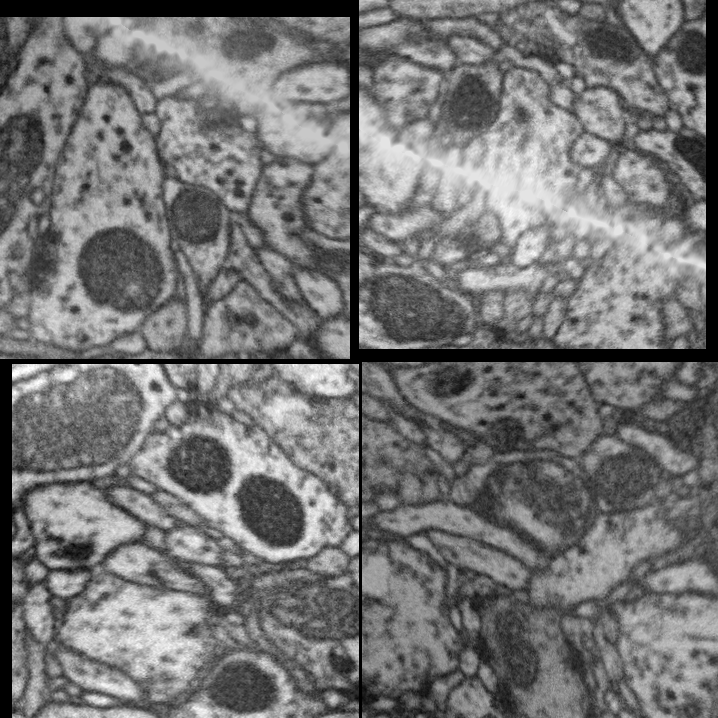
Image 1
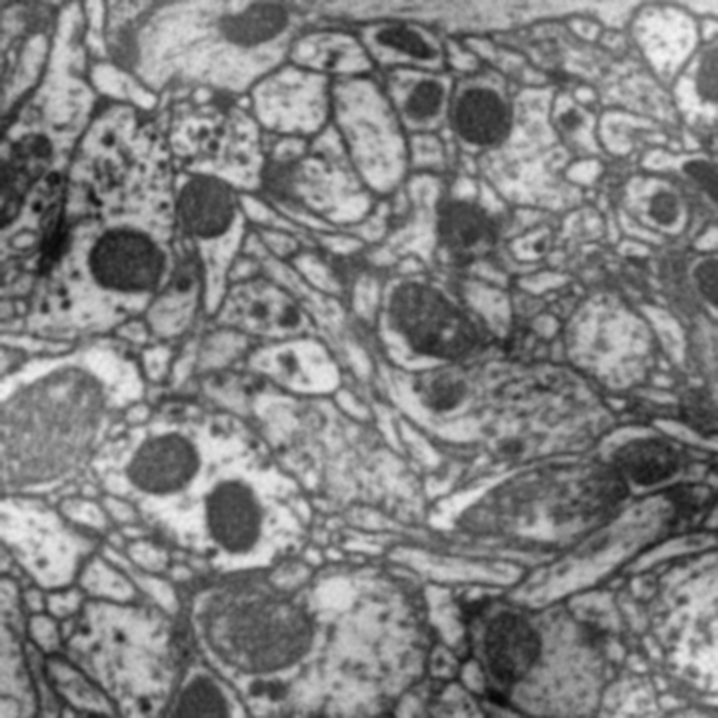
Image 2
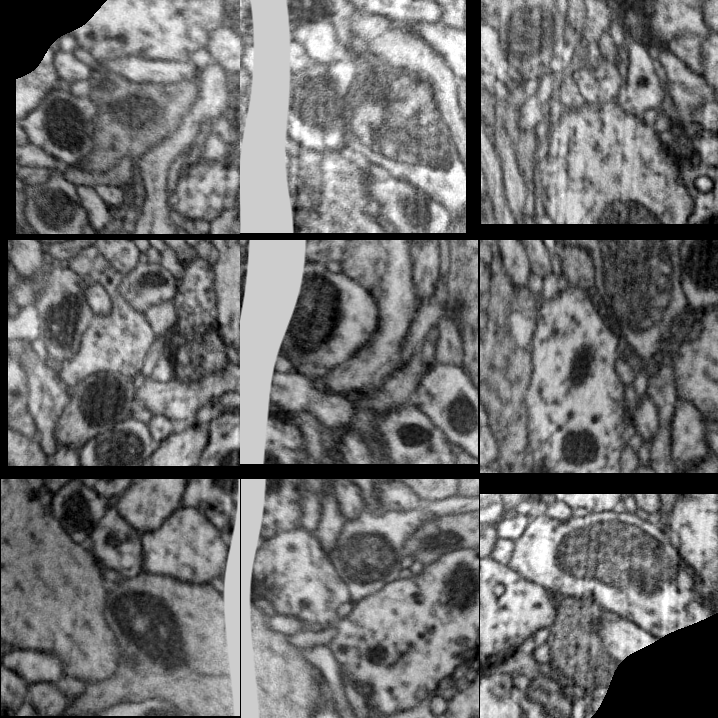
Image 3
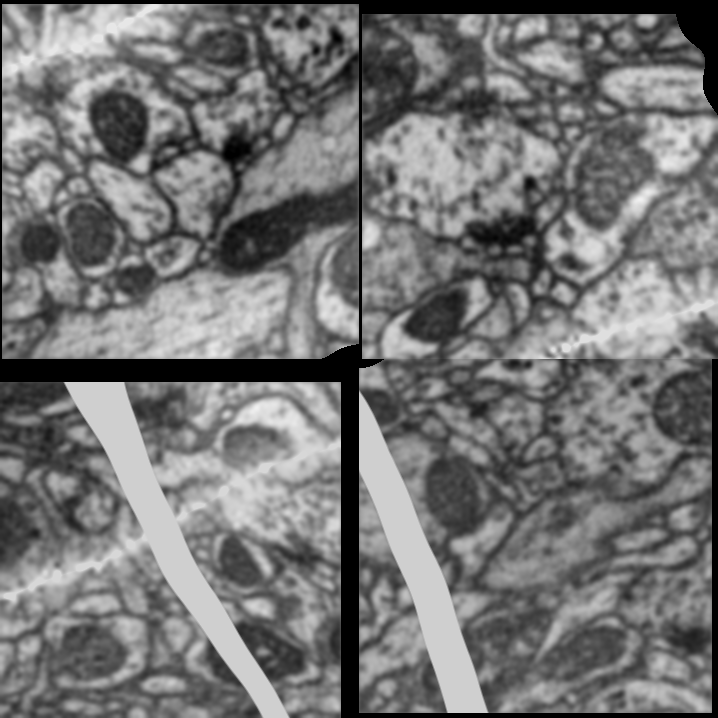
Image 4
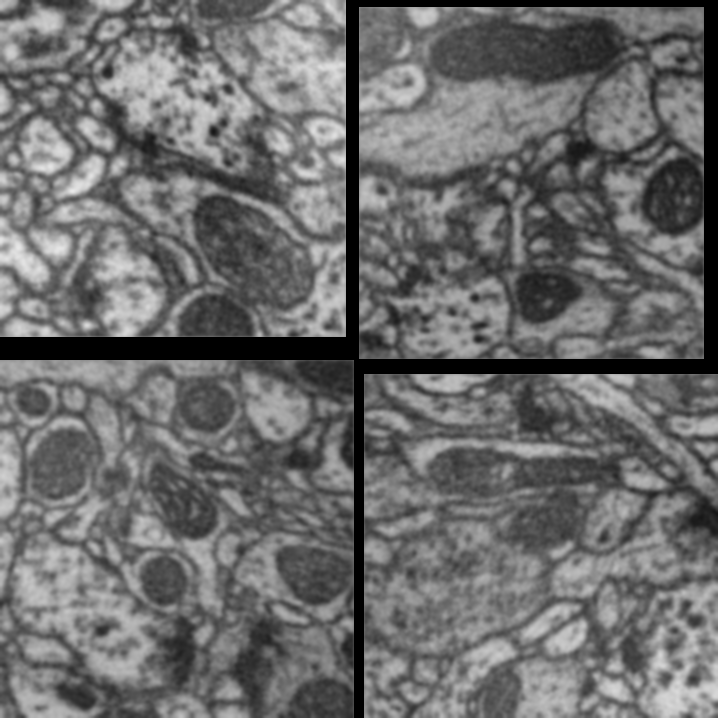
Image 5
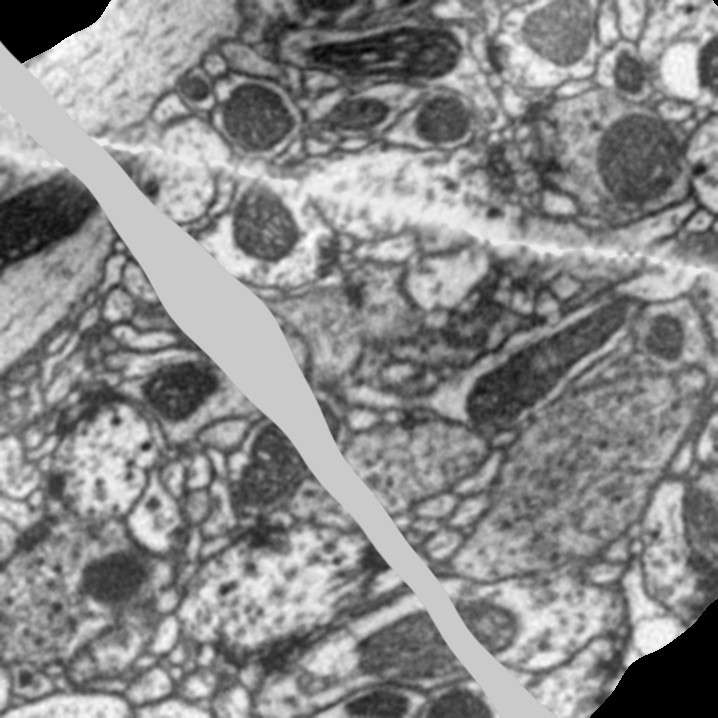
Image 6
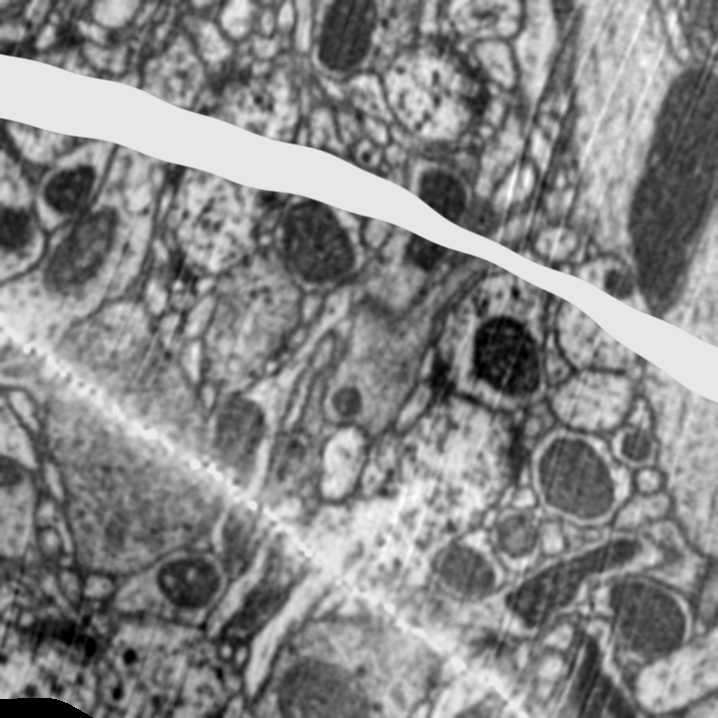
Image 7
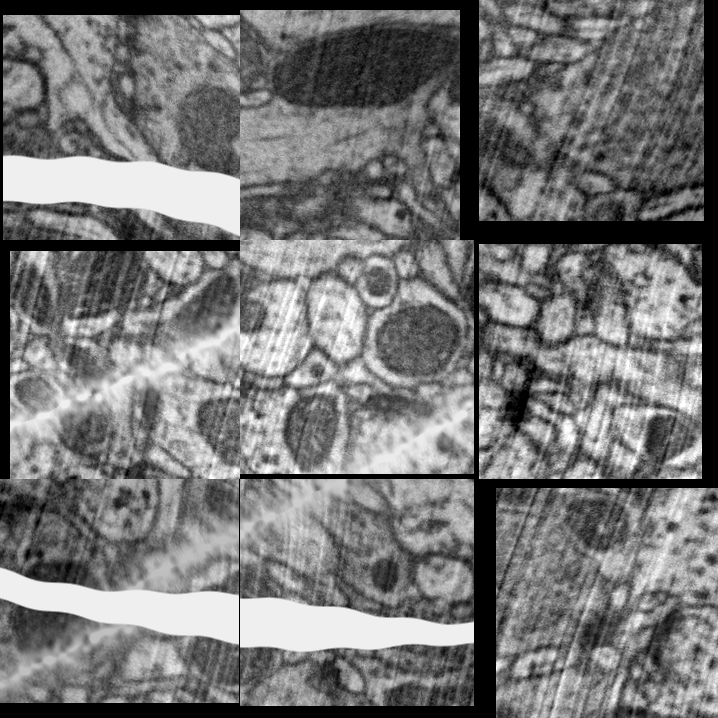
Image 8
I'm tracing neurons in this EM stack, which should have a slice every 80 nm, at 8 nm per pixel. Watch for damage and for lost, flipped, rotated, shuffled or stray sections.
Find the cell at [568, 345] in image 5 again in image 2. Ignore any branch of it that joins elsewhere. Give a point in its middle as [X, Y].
[221, 346]

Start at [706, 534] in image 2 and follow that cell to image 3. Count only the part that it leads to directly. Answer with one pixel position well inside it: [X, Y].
[370, 0]

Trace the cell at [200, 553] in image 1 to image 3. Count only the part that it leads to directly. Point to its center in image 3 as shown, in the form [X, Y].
[646, 418]

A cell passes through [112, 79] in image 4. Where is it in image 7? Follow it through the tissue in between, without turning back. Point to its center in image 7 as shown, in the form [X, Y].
[496, 343]

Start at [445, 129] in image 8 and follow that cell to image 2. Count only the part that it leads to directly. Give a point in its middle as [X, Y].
[292, 103]

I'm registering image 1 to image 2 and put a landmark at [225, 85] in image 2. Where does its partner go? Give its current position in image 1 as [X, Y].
[225, 105]

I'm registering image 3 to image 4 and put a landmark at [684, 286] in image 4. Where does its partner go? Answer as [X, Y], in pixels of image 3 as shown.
[526, 640]

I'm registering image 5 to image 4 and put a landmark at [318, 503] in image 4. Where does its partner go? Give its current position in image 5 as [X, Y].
[52, 606]

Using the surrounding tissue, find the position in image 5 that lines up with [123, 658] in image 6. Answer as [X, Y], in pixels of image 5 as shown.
[23, 54]

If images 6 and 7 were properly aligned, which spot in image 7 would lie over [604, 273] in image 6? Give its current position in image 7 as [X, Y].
[273, 585]

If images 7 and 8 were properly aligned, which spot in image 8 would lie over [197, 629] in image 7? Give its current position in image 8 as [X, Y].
[650, 513]

